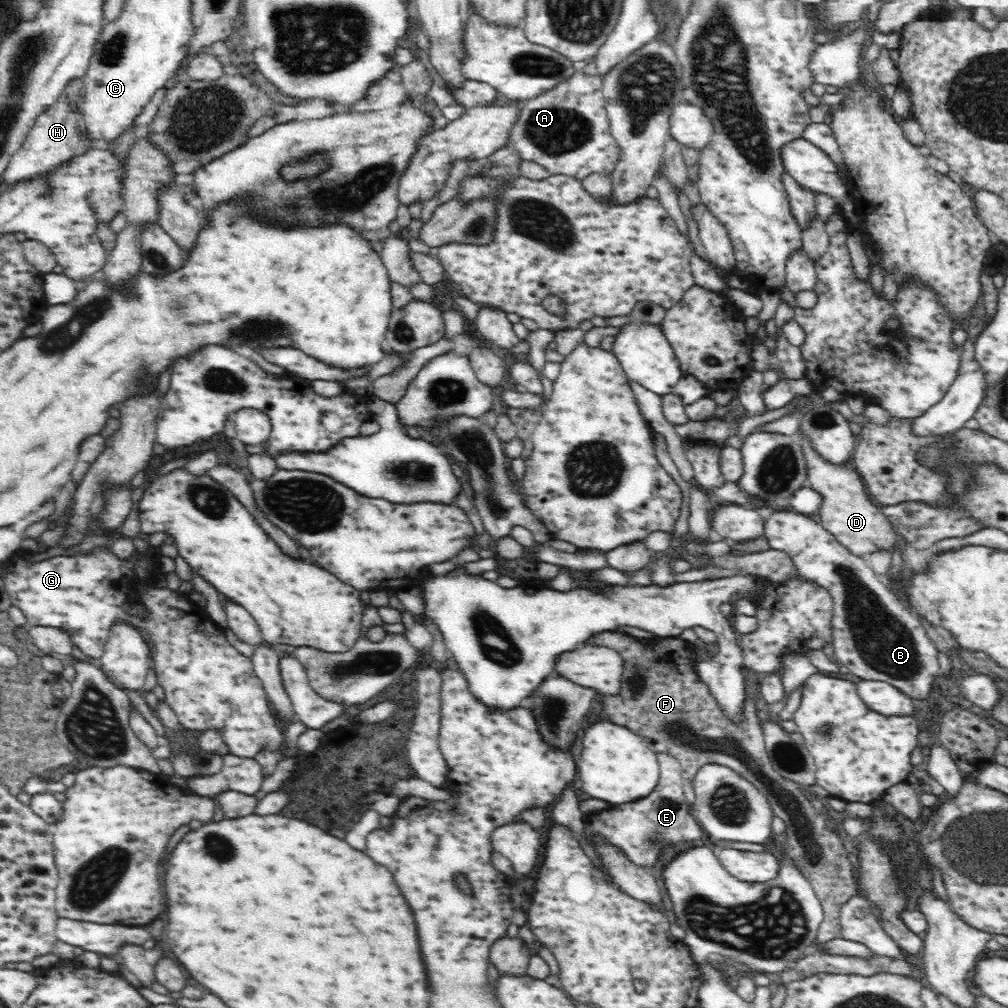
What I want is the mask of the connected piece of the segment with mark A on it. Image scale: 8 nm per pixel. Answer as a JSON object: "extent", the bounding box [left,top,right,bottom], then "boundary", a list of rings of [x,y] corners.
{"extent":[510,70,620,181],"boundary":[[[583,70],[575,71],[569,79],[563,80],[552,87],[550,91],[543,92],[542,95],[535,96],[534,98],[521,102],[520,113],[517,114],[517,120],[513,124],[512,132],[510,132],[512,147],[517,151],[522,159],[534,160],[538,164],[542,164],[550,175],[560,175],[563,173],[564,176],[572,176],[578,178],[580,181],[584,180],[586,176],[590,174],[601,174],[602,176],[611,176],[612,170],[616,168],[617,158],[620,157],[619,146],[617,146],[616,139],[612,138],[609,134],[609,120],[608,113],[605,107],[605,96],[603,93],[603,84],[601,81],[600,74],[588,75]]]}

